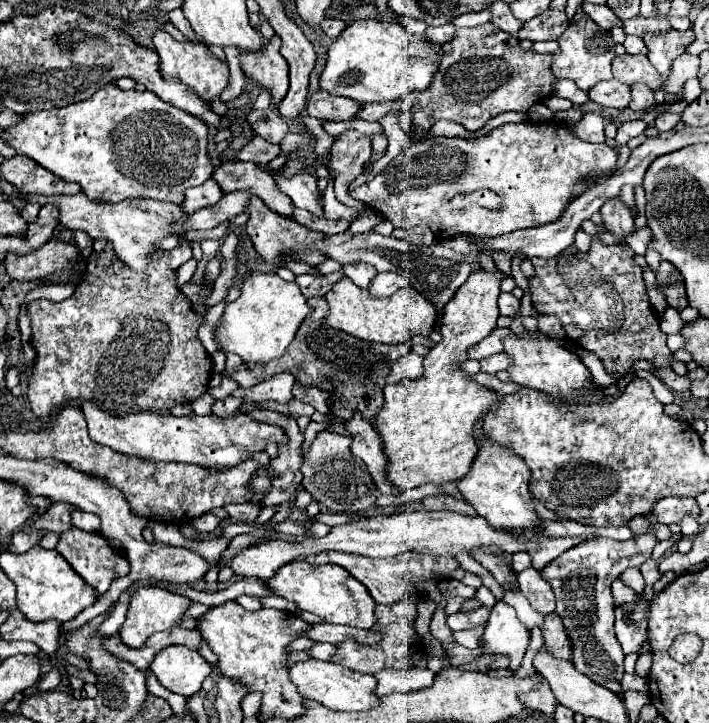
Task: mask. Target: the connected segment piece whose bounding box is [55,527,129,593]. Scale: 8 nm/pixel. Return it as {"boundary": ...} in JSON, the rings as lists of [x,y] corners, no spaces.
{"boundary":[[[71,527],[69,531],[59,533],[59,543],[57,543],[55,549],[71,563],[71,567],[73,567],[91,587],[97,587],[99,593],[105,593],[115,577],[129,573],[129,563],[127,563],[127,559],[125,559],[125,557],[119,557],[119,555],[113,555],[109,543],[107,543],[105,539],[101,539],[99,533],[87,533],[87,531],[81,531],[81,529]]]}

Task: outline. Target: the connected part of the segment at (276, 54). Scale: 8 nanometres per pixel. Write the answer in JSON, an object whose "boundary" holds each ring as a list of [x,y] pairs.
{"boundary":[[[275,35],[265,43],[265,47],[257,53],[241,55],[241,67],[249,79],[253,79],[261,89],[271,93],[273,105],[279,107],[281,99],[289,89],[289,69],[287,61],[281,55],[281,39]]]}

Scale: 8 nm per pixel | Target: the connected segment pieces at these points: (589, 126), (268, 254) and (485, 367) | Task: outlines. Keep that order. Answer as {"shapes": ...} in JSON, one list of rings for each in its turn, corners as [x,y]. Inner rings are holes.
{"shapes":[[[[585,113],[583,119],[573,127],[573,133],[579,139],[583,139],[583,141],[605,143],[603,127],[605,127],[605,119],[601,115],[597,115],[597,113]]],[[[255,197],[251,199],[249,207],[247,207],[247,213],[249,213],[249,221],[247,221],[247,233],[255,245],[255,251],[271,265],[275,267],[281,267],[281,261],[283,259],[291,259],[289,251],[305,251],[305,259],[301,259],[303,263],[311,265],[311,267],[317,267],[321,263],[325,263],[325,255],[321,255],[321,251],[313,251],[313,243],[325,239],[325,233],[317,233],[317,231],[311,231],[307,229],[305,225],[297,223],[295,219],[285,219],[283,215],[277,215],[275,211],[269,211],[269,207],[265,207],[265,203]]],[[[497,353],[497,355],[491,355],[491,357],[481,359],[479,363],[481,363],[481,371],[483,371],[483,373],[493,373],[493,375],[495,375],[497,371],[509,369],[511,359],[509,359],[507,353]]]]}

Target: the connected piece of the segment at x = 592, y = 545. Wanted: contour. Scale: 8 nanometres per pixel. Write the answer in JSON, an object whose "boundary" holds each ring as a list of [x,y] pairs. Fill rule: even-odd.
{"boundary":[[[651,533],[633,537],[629,541],[613,541],[613,539],[589,539],[579,543],[577,547],[559,555],[549,567],[541,571],[541,575],[551,583],[553,593],[557,597],[557,615],[565,623],[565,631],[571,641],[571,663],[577,671],[585,673],[591,681],[619,693],[621,677],[623,677],[623,659],[625,653],[615,639],[613,631],[613,595],[611,583],[625,569],[639,567],[643,561],[651,557],[655,547],[655,537]]]}

